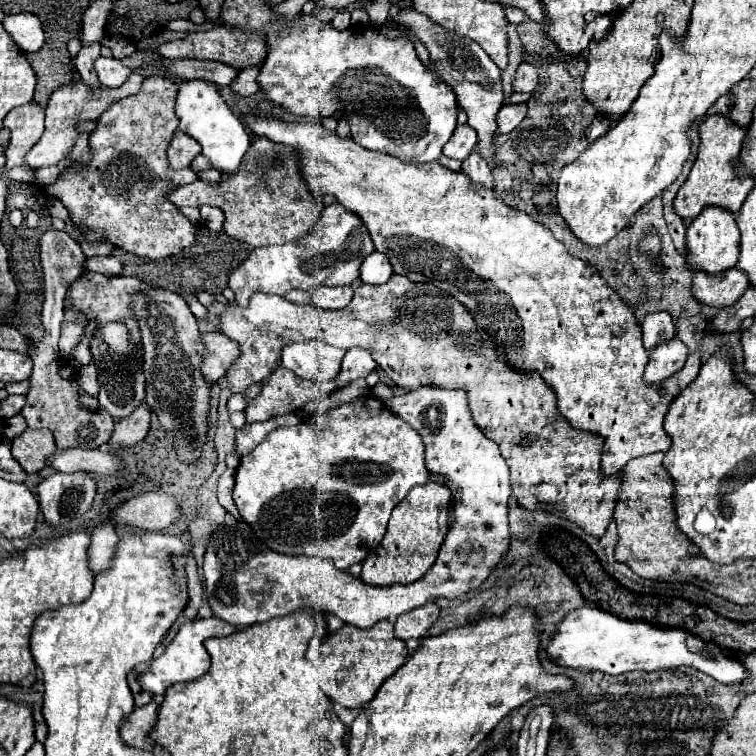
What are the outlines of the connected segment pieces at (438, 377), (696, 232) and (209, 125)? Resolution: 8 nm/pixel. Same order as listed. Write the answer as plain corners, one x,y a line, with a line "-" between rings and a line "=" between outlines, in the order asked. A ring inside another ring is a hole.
393,275
383,285
361,285
359,289
355,289
353,301
339,311
319,309
317,305
293,305
279,295
255,293
249,301
249,307
241,309
239,305
231,305
229,311
221,315
221,333
241,345
241,357
231,365
227,373
233,393
243,393
243,389
251,387
253,383
261,383
263,379
267,379
279,367
281,349
285,345
311,339
321,339
341,349
367,349
373,355
375,363
389,375
389,379
397,387
413,391
423,385
435,385
441,389
467,391
475,425
483,431
485,437
497,441
501,455
511,467
515,503
529,511
557,511
561,517
577,523
591,537
601,539
605,535
617,503
619,477
601,477
603,441
597,435
573,429
559,415
555,393
537,373
515,373
515,369
509,369
491,337
471,319
471,313
463,305
459,305
455,297
449,297
439,287
431,283
413,283
403,275
-
411,315
415,315
415,327
409,321
=
707,207
699,217
691,221
687,227
687,269
691,271
705,271
709,275
719,275
731,267
735,267
739,257
739,227
735,217
727,213
727,209
=
191,79
177,85
177,103
175,113
179,117
179,129
193,137
201,147
203,155
209,157
211,165
221,173
235,173
239,169
239,163
249,149
249,135
239,121
239,117
233,115
233,111
227,107
223,97
217,91
215,83
203,81
203,79

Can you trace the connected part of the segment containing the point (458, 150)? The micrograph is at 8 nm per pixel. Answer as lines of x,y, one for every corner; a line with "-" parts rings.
457,125
453,137
443,147
443,155
463,161
471,155
475,143
477,143
477,133
469,125

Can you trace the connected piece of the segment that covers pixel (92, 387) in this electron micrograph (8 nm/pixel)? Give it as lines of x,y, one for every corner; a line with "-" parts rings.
87,365
79,371
79,385
91,395
91,397
97,397
99,393
99,385
97,385
97,369
95,365

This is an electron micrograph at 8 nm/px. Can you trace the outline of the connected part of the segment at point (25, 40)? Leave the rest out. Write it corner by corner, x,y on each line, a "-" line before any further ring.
31,13
11,15
11,17
7,17
3,21
3,27
15,39
15,43
27,53
39,51
43,41
45,41
45,35
43,35
43,29
41,29
41,21

